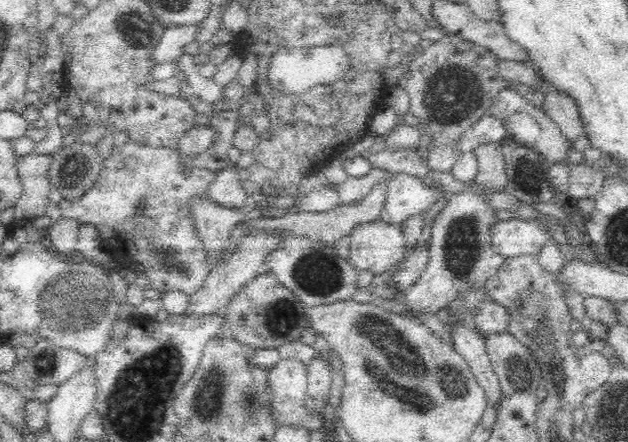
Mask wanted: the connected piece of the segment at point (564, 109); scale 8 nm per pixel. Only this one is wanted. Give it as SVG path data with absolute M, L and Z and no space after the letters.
M554 91L544 95L542 110L558 126L563 138L569 143L584 133L577 105L564 92Z

